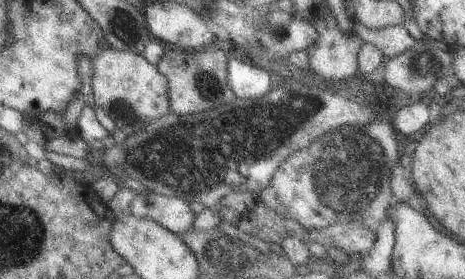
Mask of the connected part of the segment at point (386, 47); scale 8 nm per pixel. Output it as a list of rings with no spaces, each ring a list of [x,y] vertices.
[[[355,23],[351,24],[351,31],[355,31],[365,43],[375,44],[384,56],[391,59],[407,52],[417,42],[409,35],[404,25],[373,29],[361,23]]]

